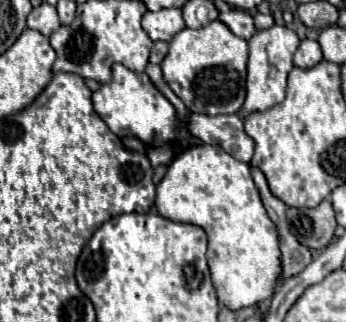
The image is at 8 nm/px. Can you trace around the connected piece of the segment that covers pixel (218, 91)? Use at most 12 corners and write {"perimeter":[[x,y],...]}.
{"perimeter":[[222,21],[182,29],[162,73],[192,113],[246,97],[248,43]]}

